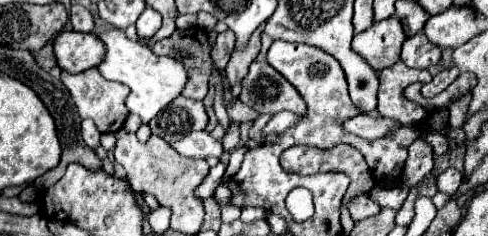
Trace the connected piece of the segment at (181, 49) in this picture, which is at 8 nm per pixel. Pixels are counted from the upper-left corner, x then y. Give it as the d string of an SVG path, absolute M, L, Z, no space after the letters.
M192 26L188 30L176 30L170 38L164 38L152 46L152 50L160 56L180 58L188 70L188 84L182 90L182 96L192 100L204 100L210 82L212 58L208 34Z

